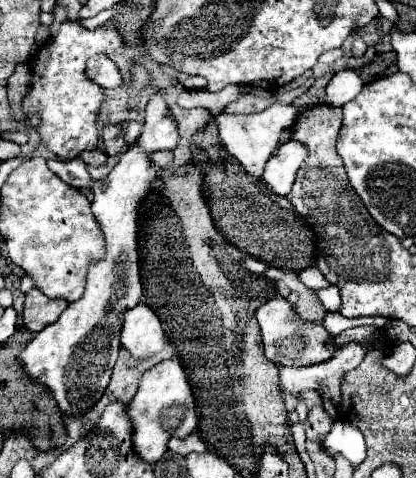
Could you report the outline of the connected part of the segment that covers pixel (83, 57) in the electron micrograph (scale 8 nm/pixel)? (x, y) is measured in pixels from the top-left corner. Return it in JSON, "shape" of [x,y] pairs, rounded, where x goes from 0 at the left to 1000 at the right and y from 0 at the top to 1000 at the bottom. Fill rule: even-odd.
{"shape":[[[166,40],[151,44],[142,52],[142,69],[113,82],[113,90],[103,90],[75,119],[75,174],[65,182],[50,228],[60,245],[89,241],[99,249],[99,257],[89,262],[99,299],[147,337],[180,333],[200,316],[224,316],[238,299],[233,245],[238,228],[252,215],[252,195],[228,169],[209,161],[209,123],[219,123],[224,115],[291,111],[296,103],[300,86],[281,65],[281,52],[252,48],[233,61],[204,61],[190,44]]]}

